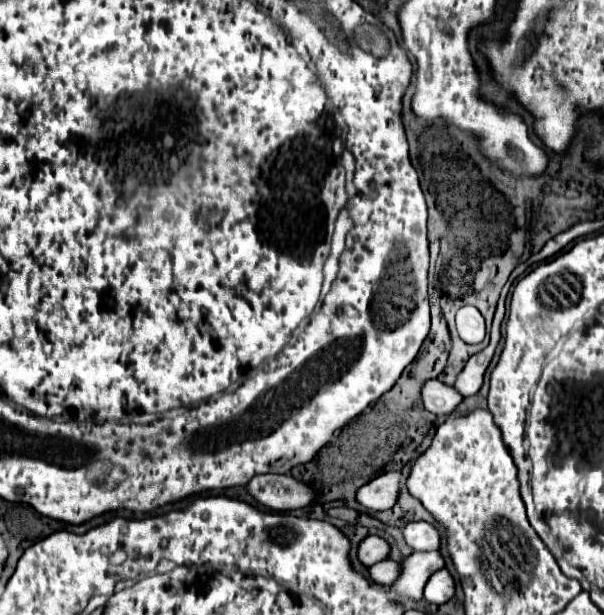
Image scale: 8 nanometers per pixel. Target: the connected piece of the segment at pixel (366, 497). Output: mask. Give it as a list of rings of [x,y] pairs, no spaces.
[[[385,472],[361,486],[357,502],[369,510],[389,510],[399,498],[399,472]]]

